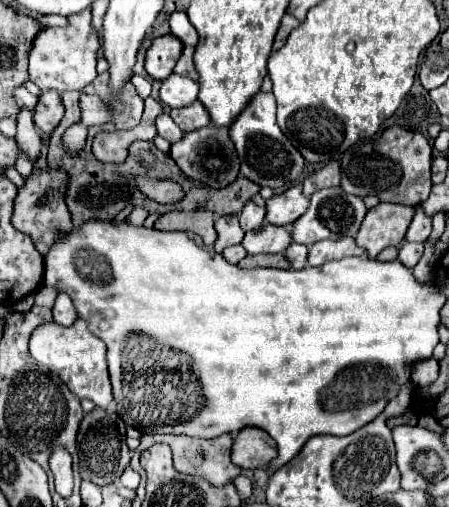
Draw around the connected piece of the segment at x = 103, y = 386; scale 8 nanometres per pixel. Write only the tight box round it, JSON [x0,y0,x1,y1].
[30,319,112,409]

